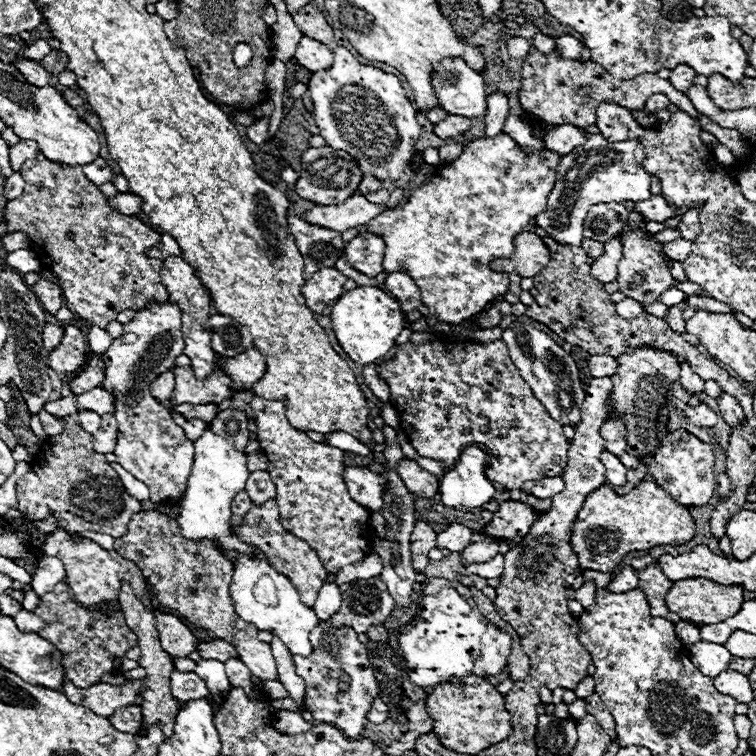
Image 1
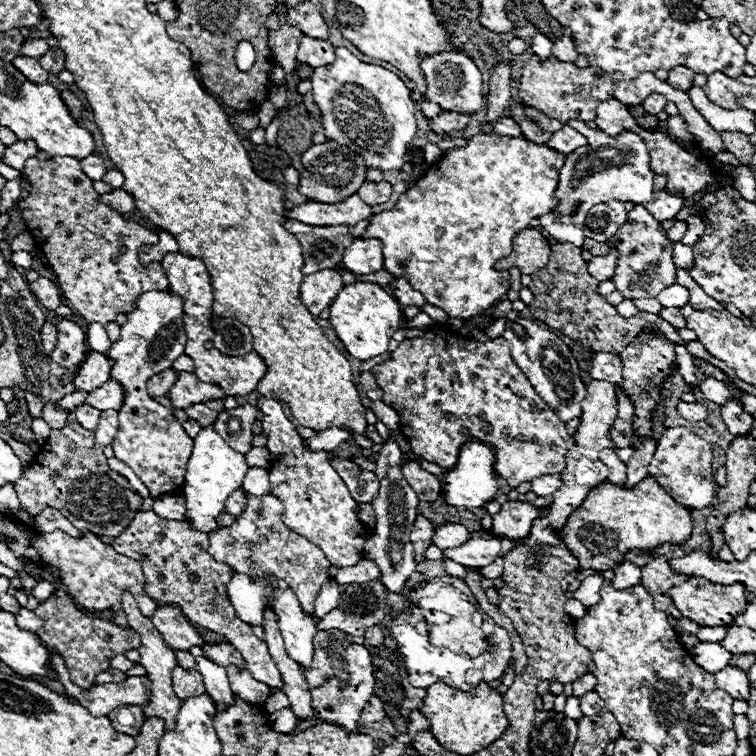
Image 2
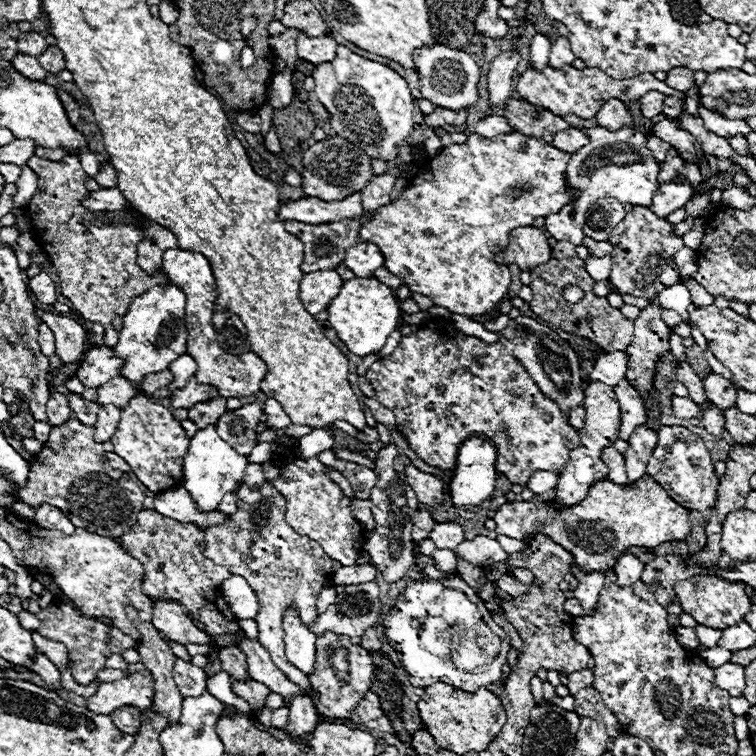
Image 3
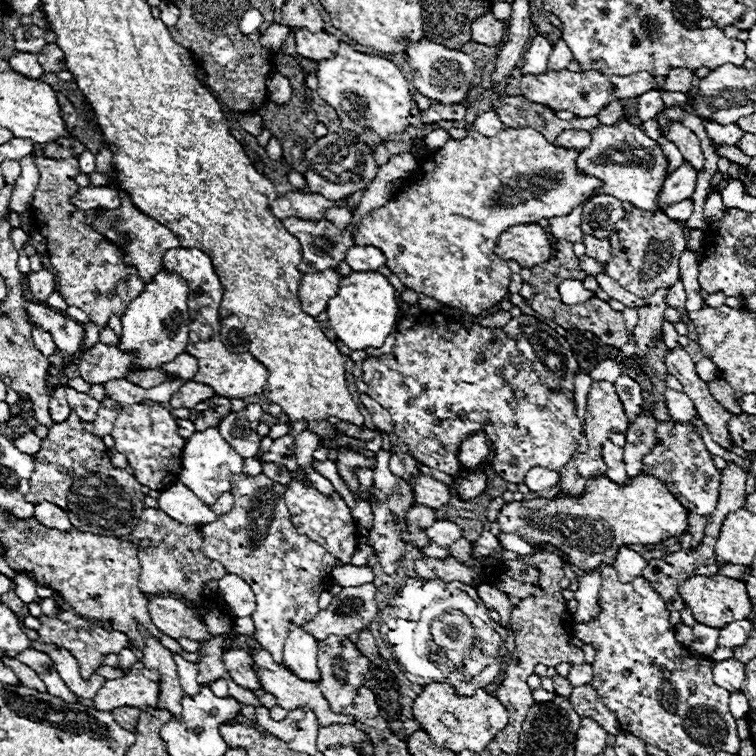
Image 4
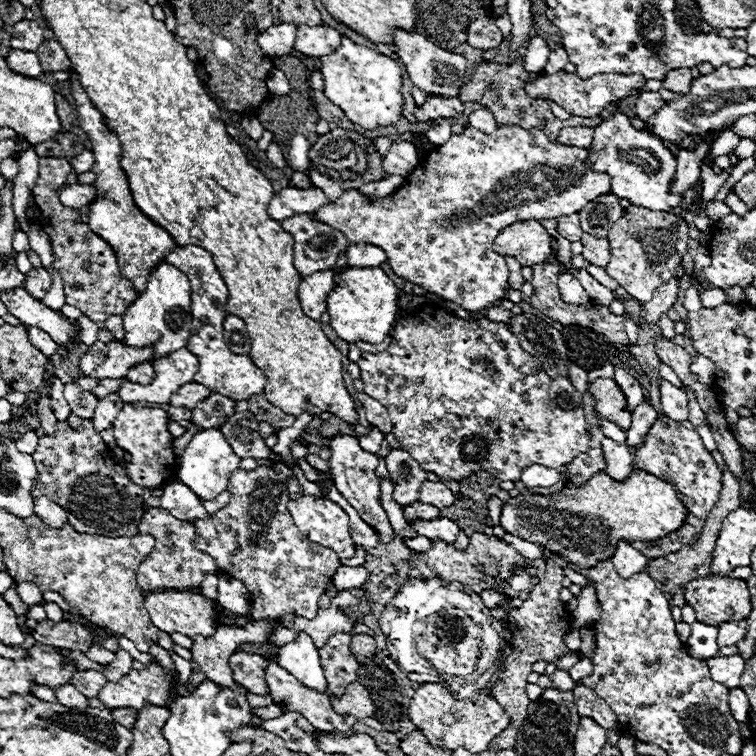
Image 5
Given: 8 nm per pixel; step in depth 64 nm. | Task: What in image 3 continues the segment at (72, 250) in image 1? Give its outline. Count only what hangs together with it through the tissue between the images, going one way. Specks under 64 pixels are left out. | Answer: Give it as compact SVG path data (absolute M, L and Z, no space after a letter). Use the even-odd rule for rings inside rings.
M32 156L32 160L28 160L28 166L38 174L38 190L32 196L30 204L26 206L26 212L32 218L36 230L44 234L44 242L38 242L38 244L46 250L52 266L56 268L58 280L60 280L60 292L64 298L70 300L74 310L78 310L90 322L100 322L102 326L108 326L114 316L124 316L128 312L128 306L136 296L144 294L156 284L166 284L164 272L156 272L154 276L148 276L136 264L136 244L142 240L142 232L136 226L132 224L128 226L110 224L104 228L94 226L92 212L80 204L80 200L88 194L88 190L84 188L86 176L84 176L78 156L66 156L58 162Z

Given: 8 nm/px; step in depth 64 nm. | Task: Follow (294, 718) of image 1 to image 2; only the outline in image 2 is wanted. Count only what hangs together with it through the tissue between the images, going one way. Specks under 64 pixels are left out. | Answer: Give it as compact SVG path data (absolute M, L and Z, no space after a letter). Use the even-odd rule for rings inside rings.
M282 708L278 712L272 712L272 728L276 732L290 734L292 730L296 730L296 726L298 726L298 720L290 708Z

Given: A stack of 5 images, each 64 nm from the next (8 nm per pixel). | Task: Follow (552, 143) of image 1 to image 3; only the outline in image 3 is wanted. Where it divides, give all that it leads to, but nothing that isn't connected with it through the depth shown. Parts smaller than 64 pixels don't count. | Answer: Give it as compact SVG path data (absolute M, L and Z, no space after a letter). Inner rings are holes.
M568 128L568 130L558 132L558 134L554 136L552 146L556 146L556 148L560 148L560 150L572 154L572 152L578 152L582 146L586 146L588 142L590 142L590 138L588 138L582 130L578 130L578 128Z

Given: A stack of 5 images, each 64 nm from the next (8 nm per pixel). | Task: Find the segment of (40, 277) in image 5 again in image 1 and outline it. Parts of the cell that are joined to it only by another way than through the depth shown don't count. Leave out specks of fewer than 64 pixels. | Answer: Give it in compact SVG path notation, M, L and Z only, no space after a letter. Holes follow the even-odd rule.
M38 280L32 286L32 292L38 296L38 300L44 304L44 310L48 310L50 314L56 314L58 308L64 306L64 298L62 298L62 290L60 286L48 282L48 280Z

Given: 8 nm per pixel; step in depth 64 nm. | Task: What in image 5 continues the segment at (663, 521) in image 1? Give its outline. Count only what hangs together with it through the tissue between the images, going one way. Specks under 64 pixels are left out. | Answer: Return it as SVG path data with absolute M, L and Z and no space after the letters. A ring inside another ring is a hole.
M636 470L632 476L628 476L628 480L616 482L610 476L606 476L606 472L598 472L596 476L592 476L582 486L574 486L568 482L562 490L548 494L548 496L520 494L518 498L510 498L502 506L500 526L508 534L520 536L522 540L540 544L540 546L560 554L566 562L572 562L580 568L592 568L600 560L608 560L620 540L652 542L652 540L664 538L666 534L678 530L686 522L686 516L688 516L688 510L682 504L682 500L678 498L674 486L664 482L658 476L644 472L644 470Z

